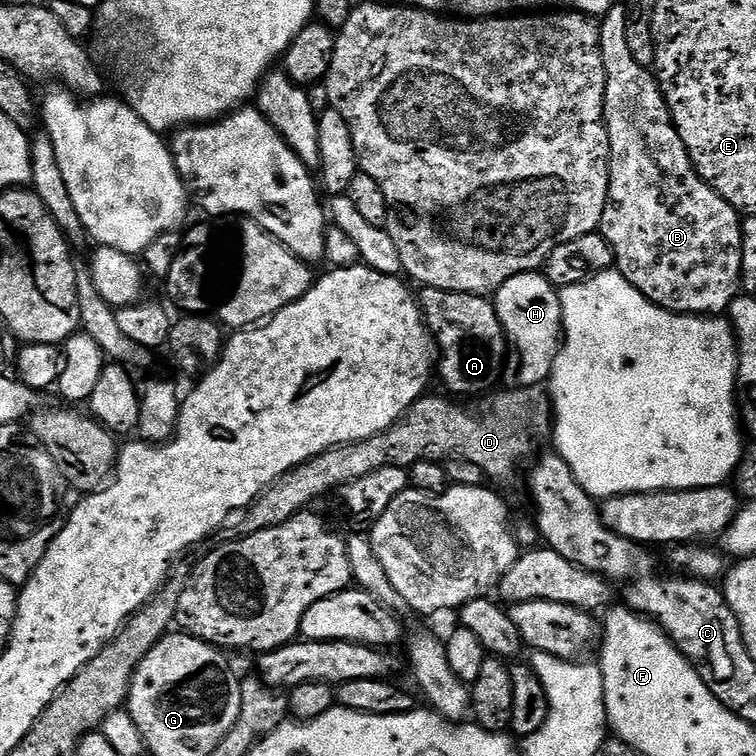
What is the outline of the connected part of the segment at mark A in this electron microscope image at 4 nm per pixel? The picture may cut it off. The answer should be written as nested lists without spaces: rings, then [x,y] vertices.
[[[421,287],[419,291],[418,303],[424,313],[424,323],[434,337],[435,347],[444,351],[444,365],[441,368],[439,365],[438,376],[444,379],[447,391],[456,398],[480,396],[490,391],[503,378],[508,352],[510,356],[510,345],[495,303],[487,296],[450,290]]]

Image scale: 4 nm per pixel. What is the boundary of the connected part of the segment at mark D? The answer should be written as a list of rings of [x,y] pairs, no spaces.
[[[540,386],[513,388],[513,392],[504,392],[497,398],[496,408],[482,413],[481,416],[463,408],[460,405],[463,403],[447,395],[421,396],[414,402],[414,406],[410,406],[410,410],[406,410],[406,414],[402,414],[402,418],[398,418],[398,422],[394,422],[394,426],[390,426],[386,431],[353,444],[343,444],[326,450],[275,480],[271,487],[254,501],[251,508],[243,513],[243,531],[261,532],[274,526],[282,526],[282,522],[305,511],[319,496],[324,496],[335,488],[336,491],[343,489],[345,484],[366,478],[366,474],[374,474],[383,468],[407,470],[423,460],[447,462],[453,459],[474,462],[474,466],[479,466],[489,481],[510,483],[519,474],[524,459],[537,455],[536,443],[547,436],[549,439],[554,432],[554,405],[551,395]]]

